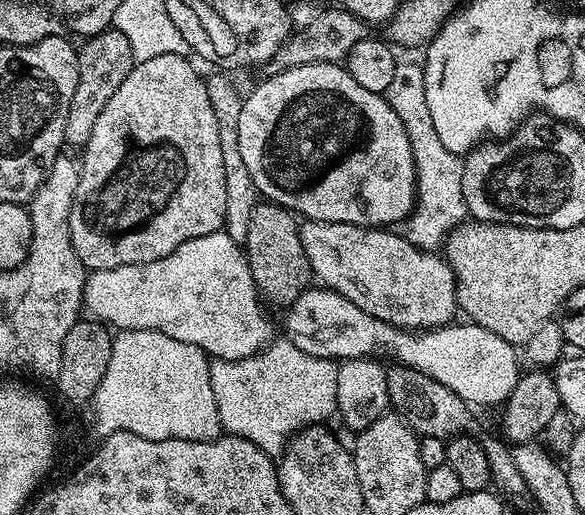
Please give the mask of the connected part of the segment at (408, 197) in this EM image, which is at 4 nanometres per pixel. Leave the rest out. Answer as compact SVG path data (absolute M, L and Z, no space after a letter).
M309 63L280 71L277 75L263 78L263 83L251 95L247 94L242 100L240 109L240 154L248 167L252 181L255 182L259 196L263 200L276 203L303 220L328 221L344 225L360 225L361 227L389 228L401 224L414 210L414 197L418 193L416 185L416 169L412 157L412 145L409 144L408 133L397 116L395 109L388 103L385 95L368 93L347 73L345 66L337 63Z

